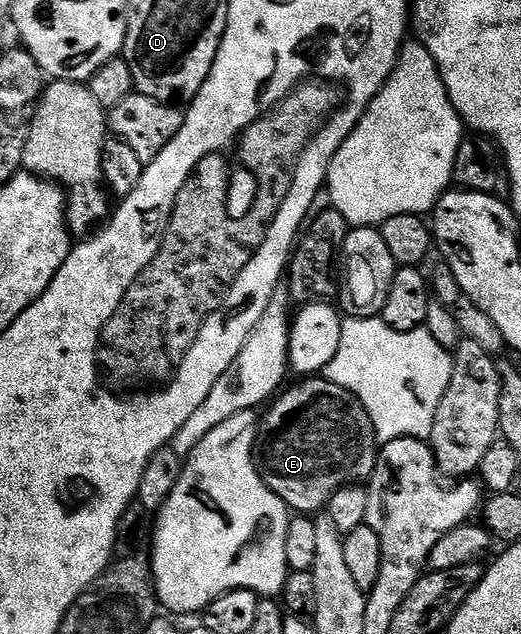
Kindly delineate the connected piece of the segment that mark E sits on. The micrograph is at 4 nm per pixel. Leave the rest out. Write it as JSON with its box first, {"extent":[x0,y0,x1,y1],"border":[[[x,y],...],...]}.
{"extent":[253,377,379,513],"border":[[[305,377],[294,387],[286,386],[264,408],[257,428],[257,441],[253,445],[253,462],[261,480],[267,484],[293,513],[324,512],[331,497],[339,489],[364,484],[375,469],[379,440],[371,417],[363,405],[347,389],[332,383],[328,377]]]}

